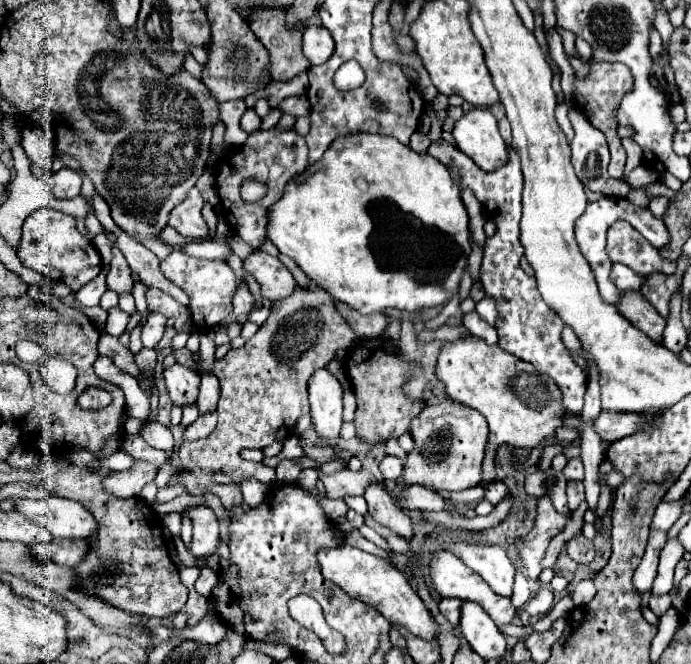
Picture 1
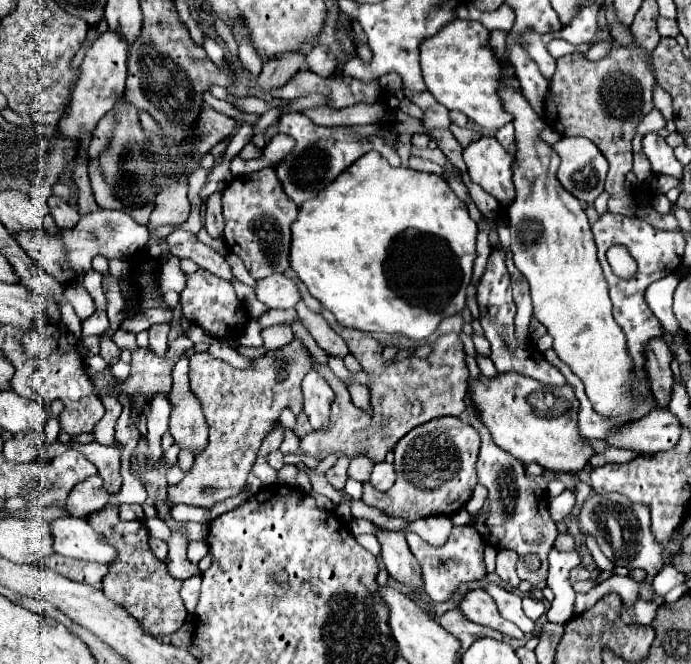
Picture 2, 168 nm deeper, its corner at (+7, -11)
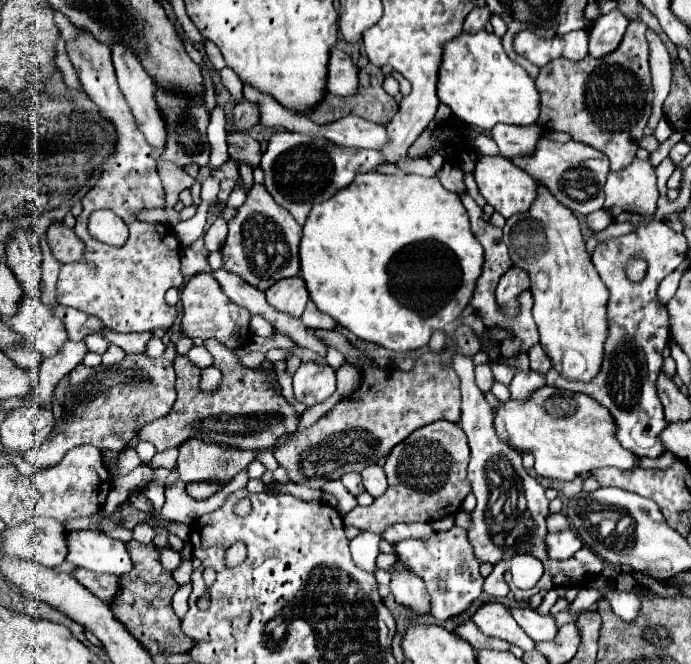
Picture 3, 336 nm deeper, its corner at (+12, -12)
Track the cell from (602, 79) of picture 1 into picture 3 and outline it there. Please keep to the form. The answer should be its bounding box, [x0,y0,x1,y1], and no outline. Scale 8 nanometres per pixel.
[536,20,652,172]

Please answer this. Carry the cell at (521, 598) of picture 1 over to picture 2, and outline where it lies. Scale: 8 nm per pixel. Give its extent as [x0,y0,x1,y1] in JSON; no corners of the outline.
[523,597,545,621]

